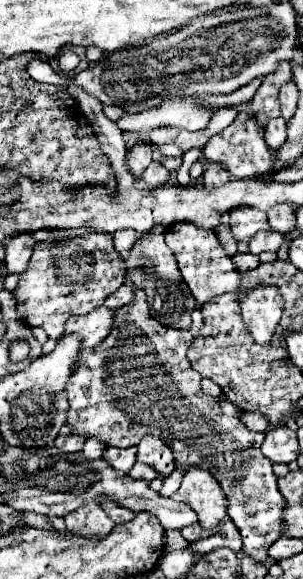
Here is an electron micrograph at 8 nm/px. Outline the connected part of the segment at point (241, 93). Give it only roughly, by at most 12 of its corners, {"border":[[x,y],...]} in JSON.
{"border":[[262,77],[233,93],[210,95],[206,100],[191,98],[197,104],[232,107],[249,102],[262,83]]}

